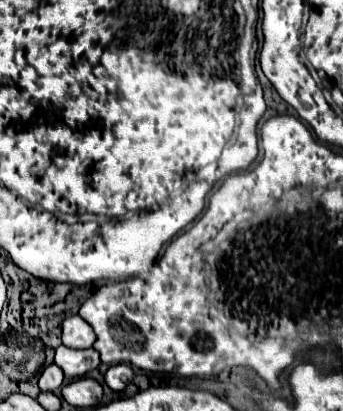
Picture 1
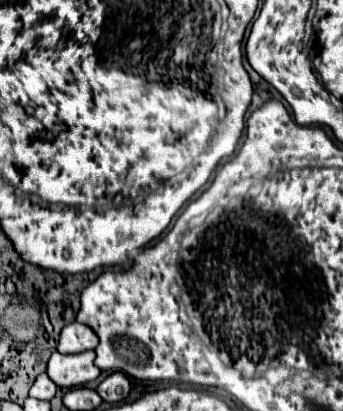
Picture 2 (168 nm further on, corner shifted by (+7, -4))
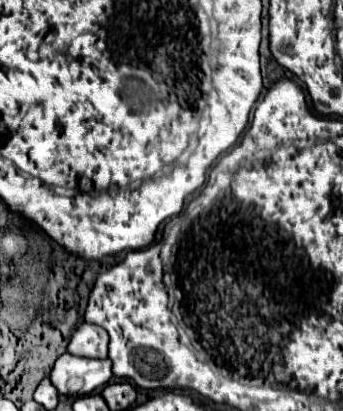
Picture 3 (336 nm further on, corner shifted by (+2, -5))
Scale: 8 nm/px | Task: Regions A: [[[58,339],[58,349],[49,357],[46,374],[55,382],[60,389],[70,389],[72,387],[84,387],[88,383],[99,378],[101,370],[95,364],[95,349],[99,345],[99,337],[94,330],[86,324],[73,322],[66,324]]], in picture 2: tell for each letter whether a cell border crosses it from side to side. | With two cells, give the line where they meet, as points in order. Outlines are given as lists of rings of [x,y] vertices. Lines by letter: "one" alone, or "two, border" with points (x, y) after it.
A: two, border (57, 351), (62, 353), (85, 350), (93, 351)

